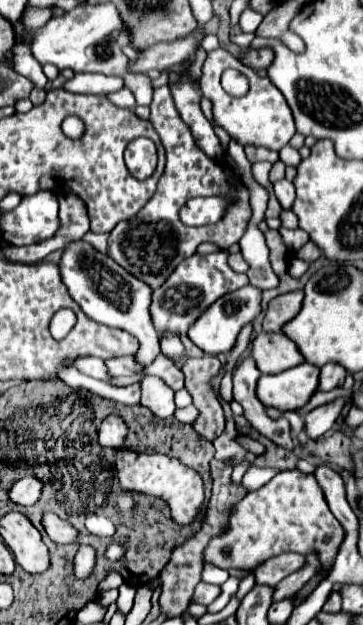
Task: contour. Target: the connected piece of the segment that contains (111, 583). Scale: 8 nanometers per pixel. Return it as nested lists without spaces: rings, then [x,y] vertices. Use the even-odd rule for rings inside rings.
[[[112,571],[102,583],[98,585],[98,591],[108,591],[108,589],[118,589],[120,585],[122,585],[124,581],[122,581],[122,577],[116,573],[116,571]]]

